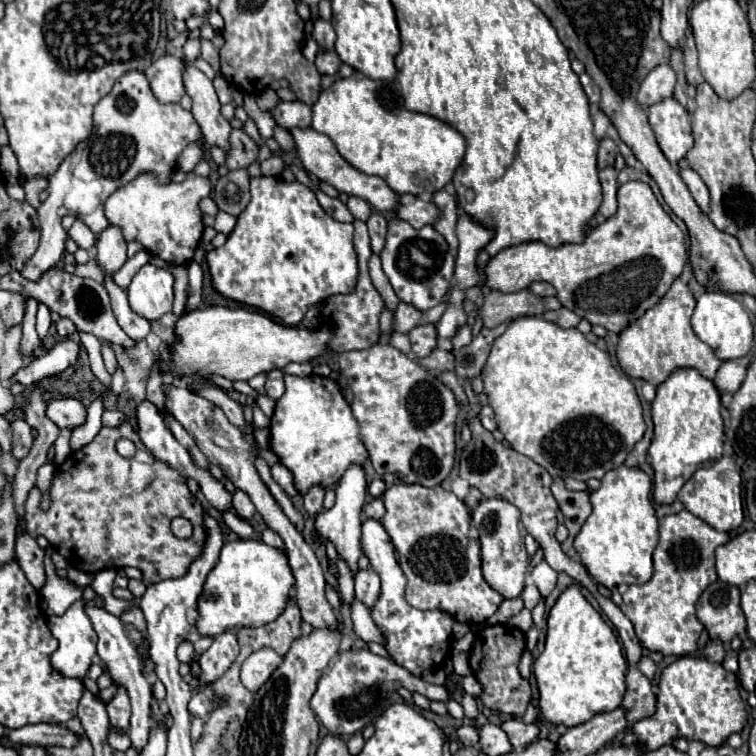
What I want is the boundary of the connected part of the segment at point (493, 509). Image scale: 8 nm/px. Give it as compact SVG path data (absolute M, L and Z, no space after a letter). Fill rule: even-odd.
M486 498L472 510L472 522L478 530L482 544L482 574L486 582L504 598L520 596L528 568L528 554L520 540L518 516L520 512L516 510L516 506L512 506L508 500L502 498Z

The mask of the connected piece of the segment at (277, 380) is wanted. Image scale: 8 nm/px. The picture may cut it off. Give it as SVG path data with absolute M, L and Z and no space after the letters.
M270 370L266 378L266 394L274 400L278 400L284 394L284 372L282 370Z

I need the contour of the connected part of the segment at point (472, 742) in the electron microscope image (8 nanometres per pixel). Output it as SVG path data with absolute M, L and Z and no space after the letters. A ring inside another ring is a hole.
M460 726L456 728L456 736L464 746L478 746L478 730L474 726Z

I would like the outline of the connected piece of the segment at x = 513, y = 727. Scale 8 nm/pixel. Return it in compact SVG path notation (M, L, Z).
M510 718L502 724L502 730L508 734L508 740L514 750L526 748L526 744L534 742L540 734L536 724L524 724L520 718Z

